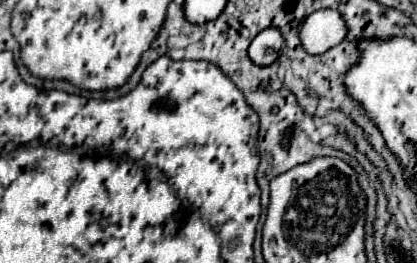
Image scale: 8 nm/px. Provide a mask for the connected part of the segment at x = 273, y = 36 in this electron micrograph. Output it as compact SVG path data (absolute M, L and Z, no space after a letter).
M267 27L265 31L261 31L249 45L249 59L255 65L271 65L277 57L279 57L279 49L283 45L283 37L279 33L279 29L275 27Z

